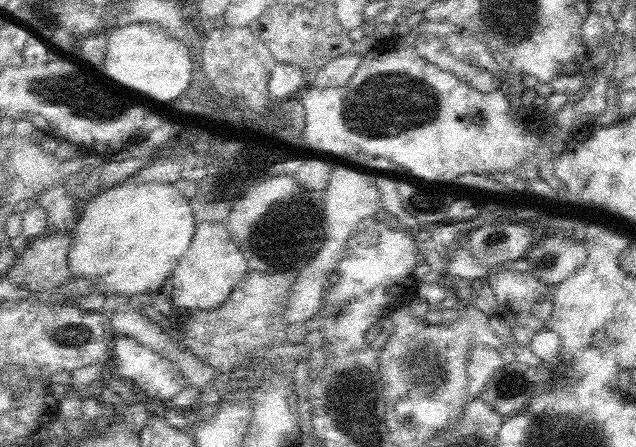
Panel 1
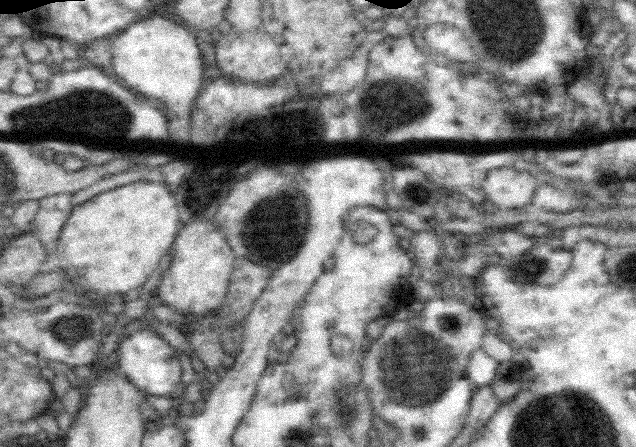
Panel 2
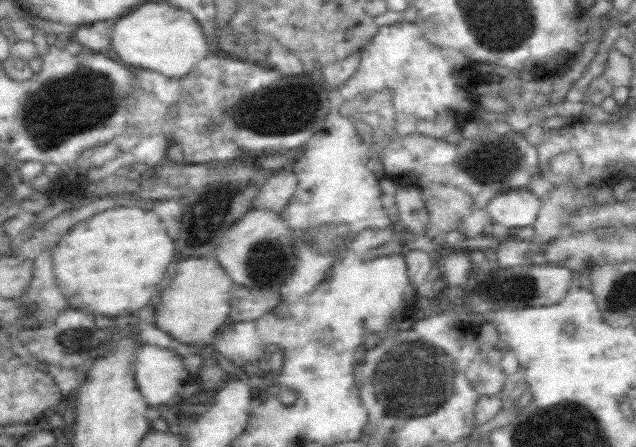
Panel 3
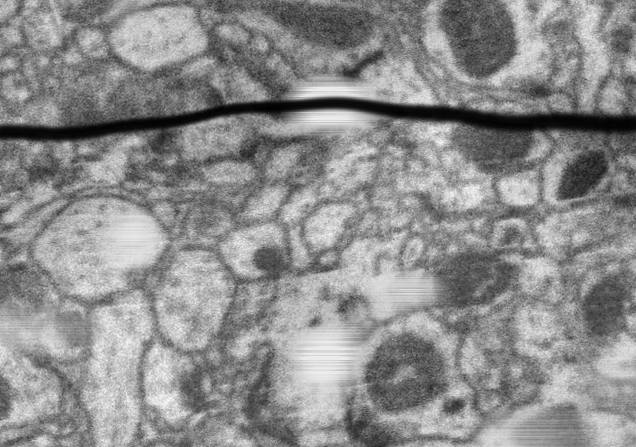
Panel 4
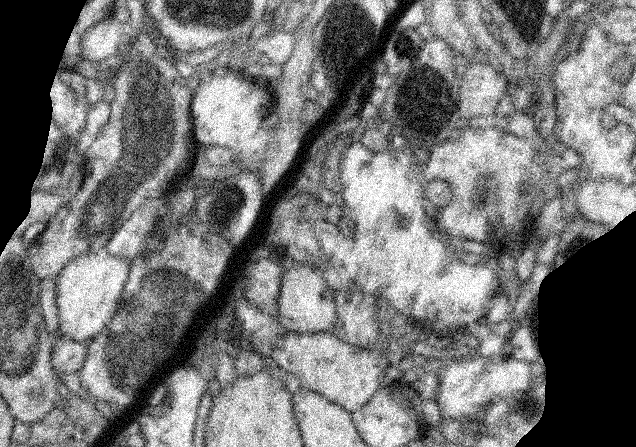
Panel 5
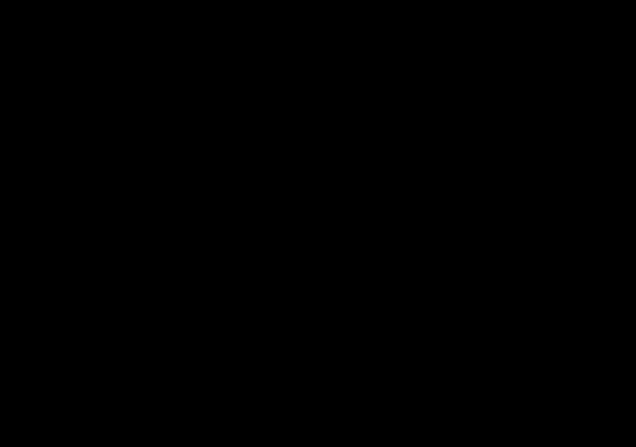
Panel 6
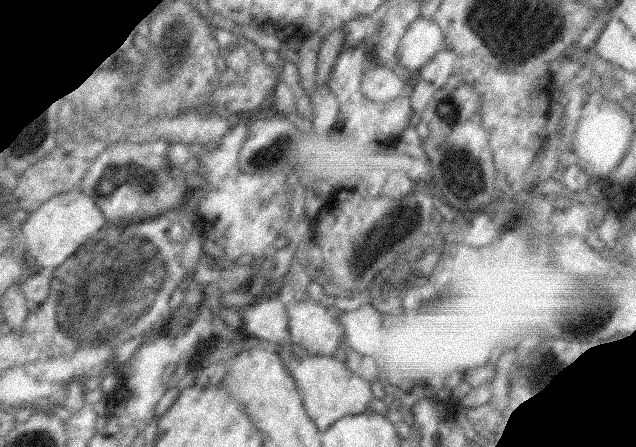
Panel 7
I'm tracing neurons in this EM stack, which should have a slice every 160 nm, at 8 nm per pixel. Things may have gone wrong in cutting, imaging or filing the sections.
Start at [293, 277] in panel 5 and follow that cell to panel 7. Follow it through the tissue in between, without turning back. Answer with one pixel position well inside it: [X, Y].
[316, 330]

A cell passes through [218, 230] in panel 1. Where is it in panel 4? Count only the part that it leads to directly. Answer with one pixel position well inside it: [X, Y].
[191, 308]

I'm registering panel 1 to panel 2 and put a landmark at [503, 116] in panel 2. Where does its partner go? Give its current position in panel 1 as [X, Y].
[495, 116]

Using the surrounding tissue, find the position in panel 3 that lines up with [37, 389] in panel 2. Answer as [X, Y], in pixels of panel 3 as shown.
[38, 400]

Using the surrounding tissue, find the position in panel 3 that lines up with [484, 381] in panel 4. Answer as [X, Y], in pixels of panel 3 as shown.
[489, 383]

